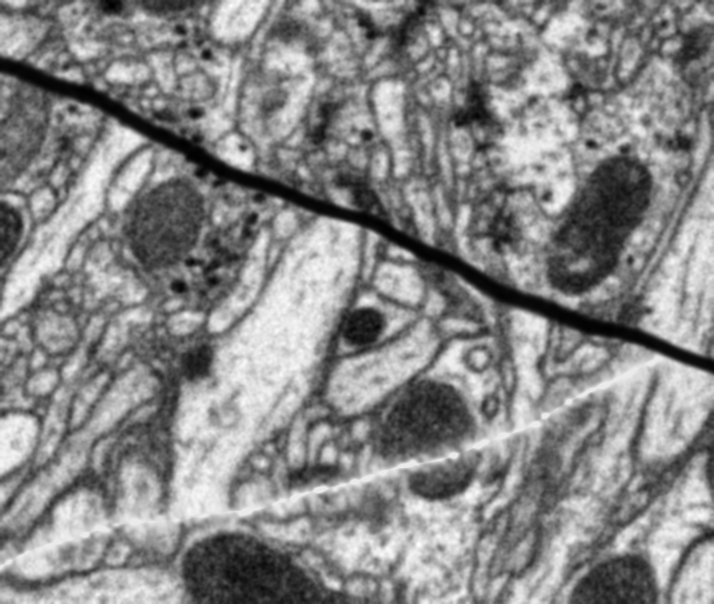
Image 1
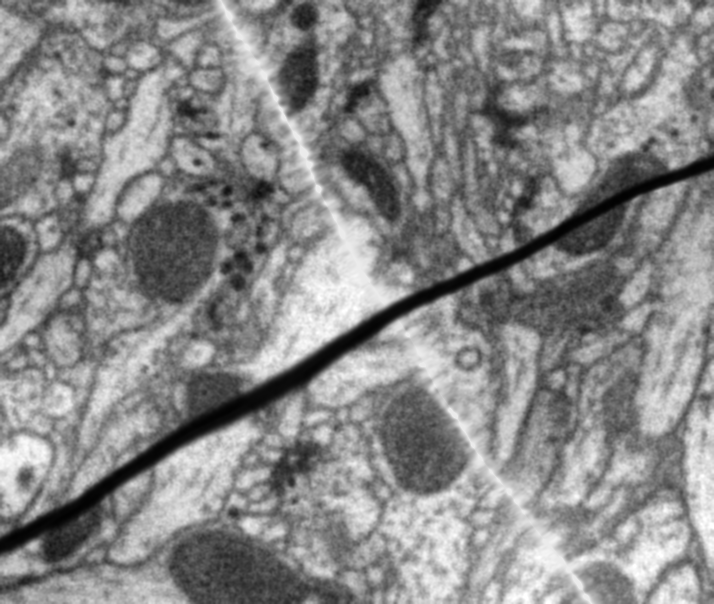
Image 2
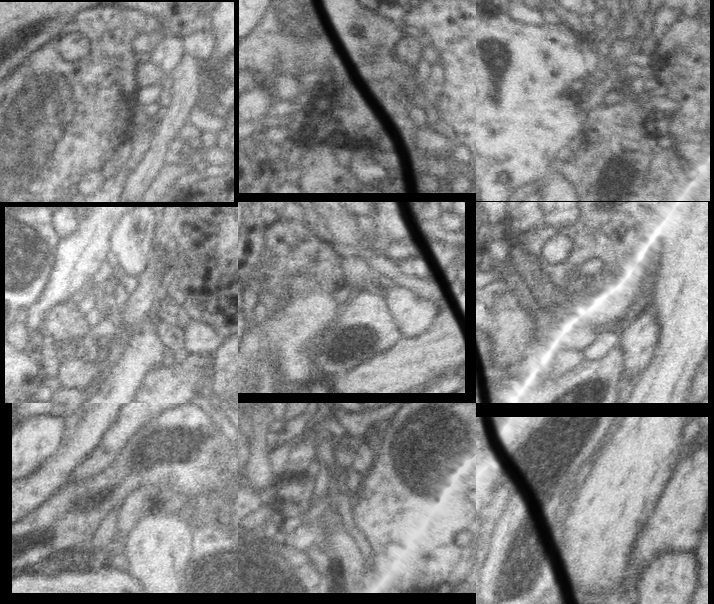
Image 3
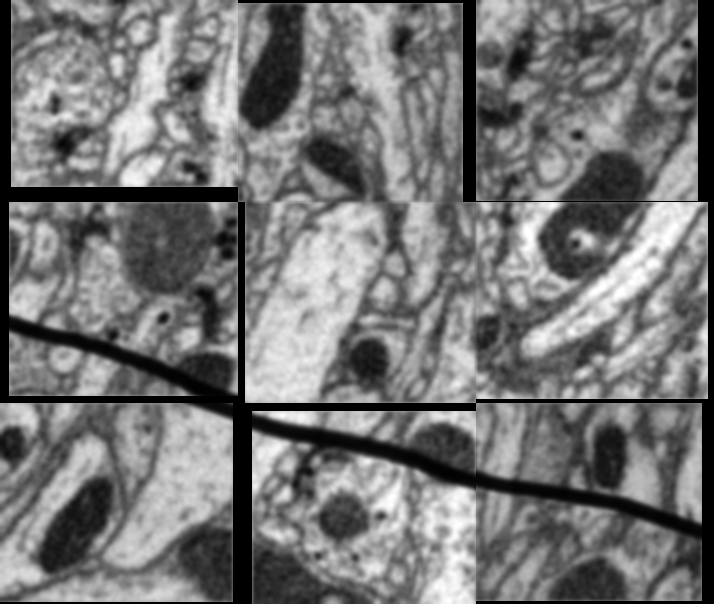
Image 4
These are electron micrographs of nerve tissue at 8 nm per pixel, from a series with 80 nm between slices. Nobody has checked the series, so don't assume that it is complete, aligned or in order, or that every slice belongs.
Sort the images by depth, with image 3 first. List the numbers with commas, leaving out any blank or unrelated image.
3, 1, 2, 4

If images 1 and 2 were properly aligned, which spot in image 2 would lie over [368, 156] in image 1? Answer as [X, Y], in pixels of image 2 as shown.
[386, 149]

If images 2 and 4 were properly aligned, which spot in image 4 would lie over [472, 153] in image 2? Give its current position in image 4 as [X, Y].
[452, 153]

